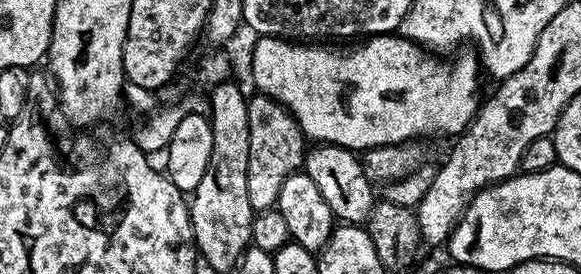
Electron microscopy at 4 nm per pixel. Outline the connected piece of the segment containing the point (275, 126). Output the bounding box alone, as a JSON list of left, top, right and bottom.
[246,94,306,213]

